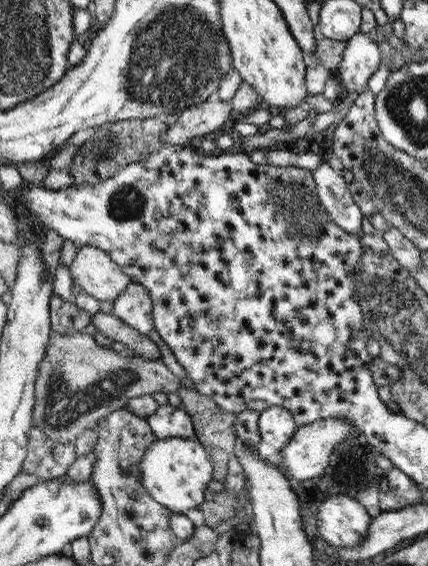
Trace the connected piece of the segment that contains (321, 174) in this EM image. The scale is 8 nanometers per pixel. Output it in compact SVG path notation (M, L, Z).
M323 162L313 170L313 177L317 183L315 192L318 201L330 219L350 234L359 235L364 215L350 195L349 183L328 162Z

